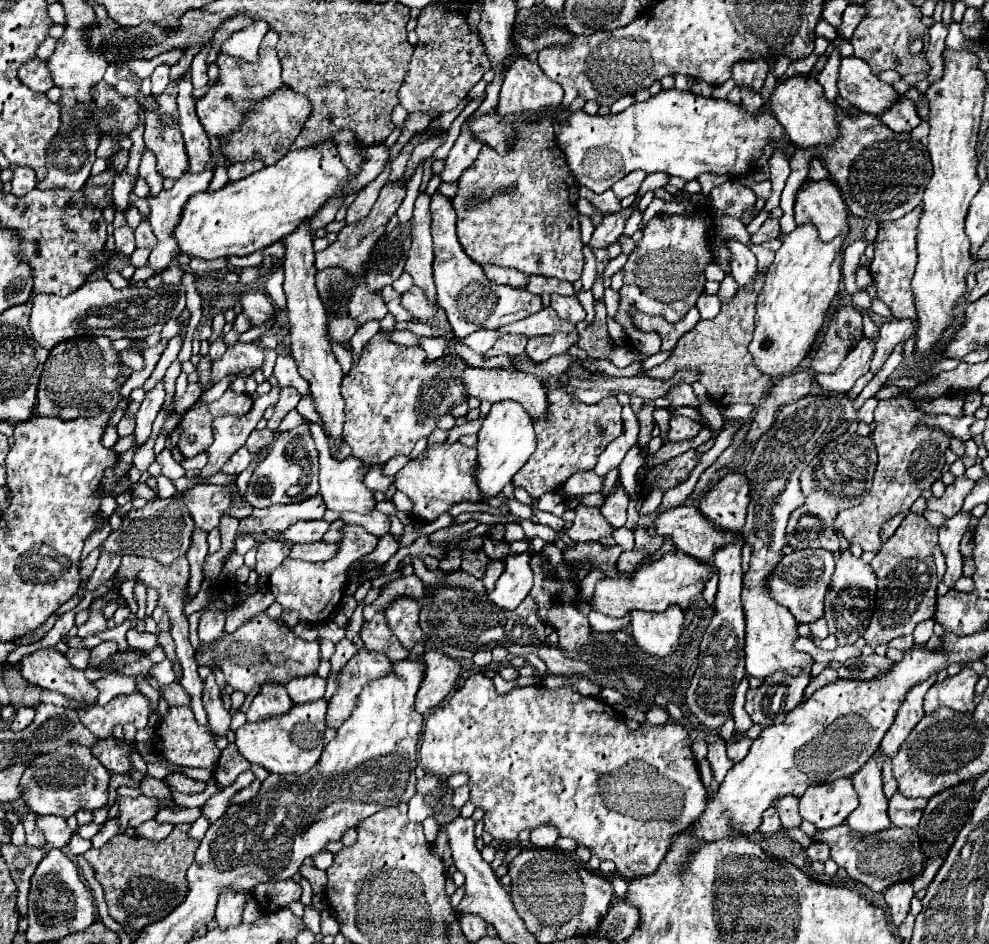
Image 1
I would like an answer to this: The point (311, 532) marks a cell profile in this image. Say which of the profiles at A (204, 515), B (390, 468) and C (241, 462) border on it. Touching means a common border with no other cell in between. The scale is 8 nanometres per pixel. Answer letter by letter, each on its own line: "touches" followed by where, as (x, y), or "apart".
A: apart
B: apart
C: apart

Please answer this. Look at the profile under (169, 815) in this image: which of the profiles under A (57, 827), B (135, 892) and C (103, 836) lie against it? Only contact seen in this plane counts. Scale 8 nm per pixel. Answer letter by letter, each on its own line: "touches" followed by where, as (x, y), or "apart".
A: apart
B: touches (182, 822)
C: apart

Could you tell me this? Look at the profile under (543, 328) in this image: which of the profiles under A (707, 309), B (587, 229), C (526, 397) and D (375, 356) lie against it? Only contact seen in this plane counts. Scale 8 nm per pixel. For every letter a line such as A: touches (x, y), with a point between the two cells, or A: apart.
A: apart
B: apart
C: apart
D: apart

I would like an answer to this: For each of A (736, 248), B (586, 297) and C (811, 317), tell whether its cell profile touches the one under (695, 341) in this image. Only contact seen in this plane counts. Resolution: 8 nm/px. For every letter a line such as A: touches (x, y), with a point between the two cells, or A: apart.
A: touches (752, 286)
B: apart
C: touches (752, 334)

